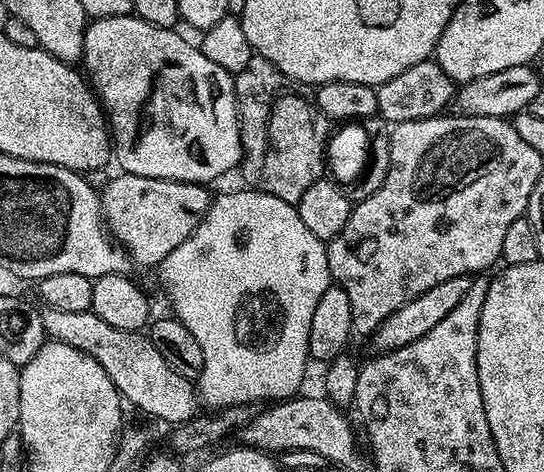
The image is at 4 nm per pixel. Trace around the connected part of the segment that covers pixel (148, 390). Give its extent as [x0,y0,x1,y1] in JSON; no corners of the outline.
[43,308,199,425]

